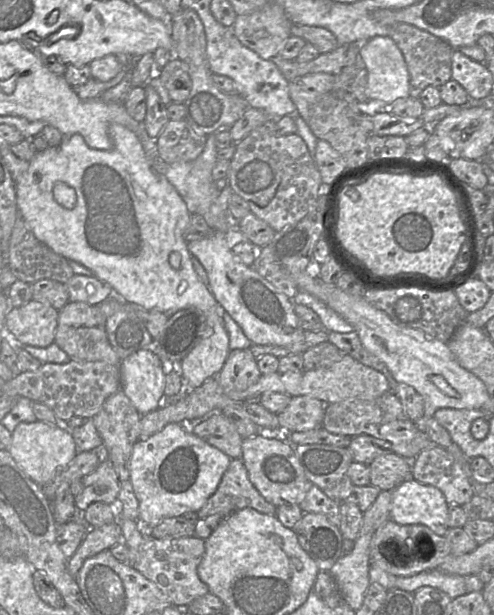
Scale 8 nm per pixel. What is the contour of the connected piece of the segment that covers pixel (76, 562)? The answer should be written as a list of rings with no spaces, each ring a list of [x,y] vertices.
[[[116,522],[88,529],[78,549],[67,561],[70,575],[76,580],[78,572],[87,558],[110,549],[120,541],[122,541],[122,530]]]

